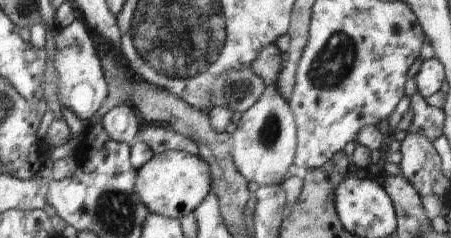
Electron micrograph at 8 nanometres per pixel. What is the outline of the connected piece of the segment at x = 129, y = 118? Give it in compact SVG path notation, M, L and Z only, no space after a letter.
M122 104L114 106L103 115L102 125L111 140L131 146L135 142L141 123L131 108Z

